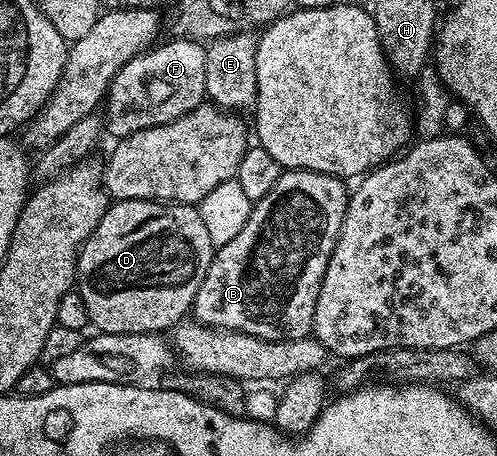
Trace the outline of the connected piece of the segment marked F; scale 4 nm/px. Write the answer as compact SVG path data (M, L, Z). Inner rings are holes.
M172 38L170 42L160 42L142 51L113 77L105 96L105 131L108 136L115 135L114 138L120 140L141 129L163 125L204 102L206 46L191 39Z

